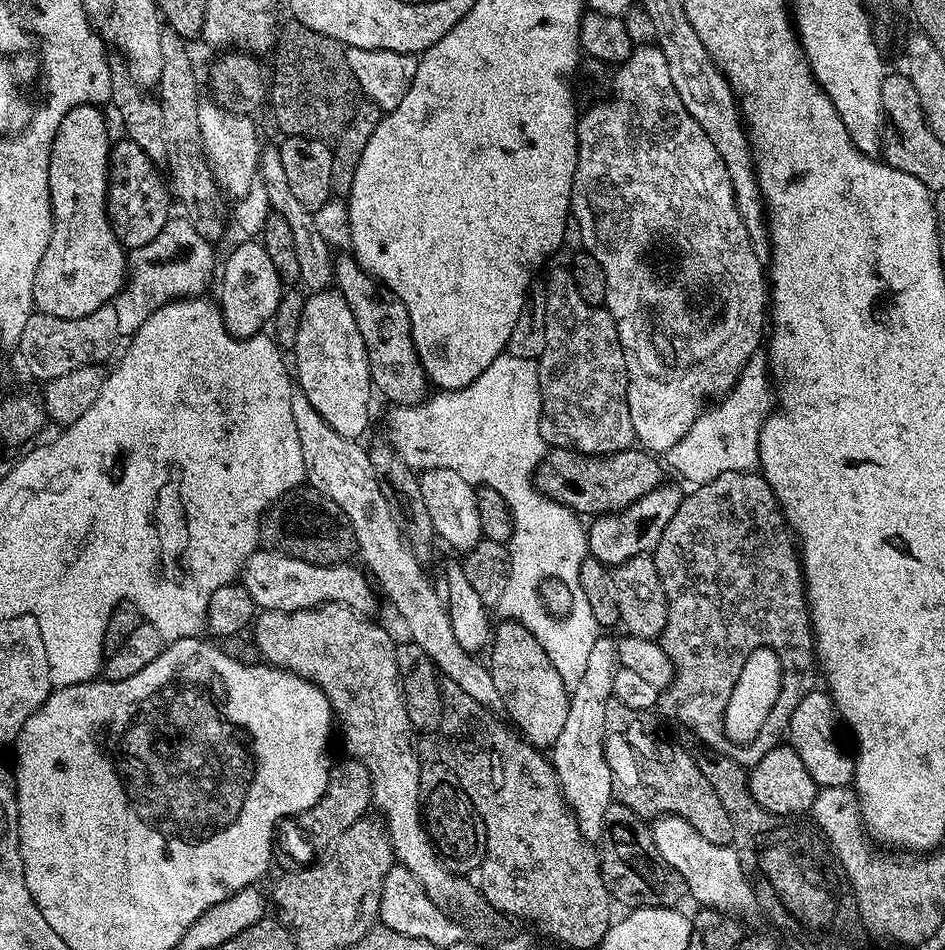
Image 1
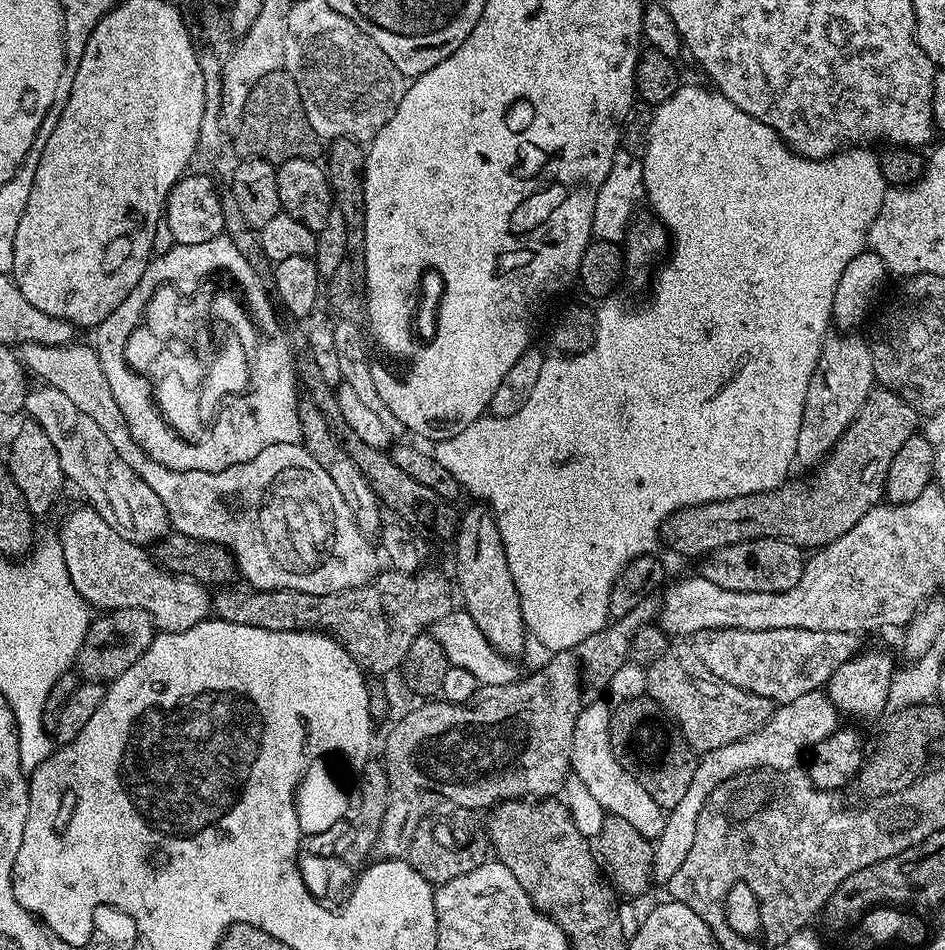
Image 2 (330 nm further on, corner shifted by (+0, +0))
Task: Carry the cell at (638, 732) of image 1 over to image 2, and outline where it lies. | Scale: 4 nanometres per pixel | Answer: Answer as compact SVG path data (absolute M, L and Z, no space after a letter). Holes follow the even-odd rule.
M642 695L637 700L617 703L610 722L610 742L612 752L618 758L618 762L622 762L624 769L634 774L634 778L638 778L642 786L646 786L646 792L650 794L650 798L654 798L654 802L658 802L660 808L669 810L676 803L682 802L682 794L686 794L690 780L694 778L697 757L694 755L694 749L689 746L688 739L655 700Z

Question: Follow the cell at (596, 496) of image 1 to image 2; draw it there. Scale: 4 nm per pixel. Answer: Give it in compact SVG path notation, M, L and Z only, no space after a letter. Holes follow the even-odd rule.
M887 386L873 387L872 393L860 407L860 412L854 418L852 425L844 431L842 438L828 453L824 463L815 469L816 477L809 482L808 488L804 484L785 482L779 488L769 492L755 492L729 500L715 500L705 504L695 504L689 508L679 508L664 519L663 543L665 545L668 543L680 556L703 558L722 546L758 538L778 538L804 550L823 548L824 545L842 538L846 530L858 526L861 518L885 499L884 483L887 480L891 460L901 449L902 444L918 432L918 425L922 420L921 413L915 403L908 401L907 404L899 395L903 396L899 391Z

